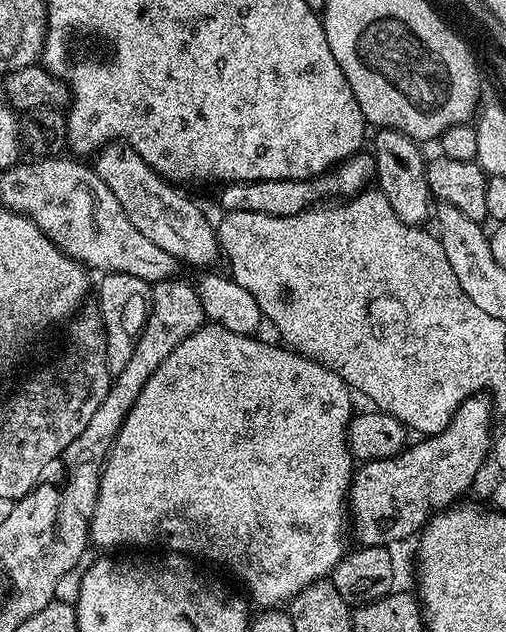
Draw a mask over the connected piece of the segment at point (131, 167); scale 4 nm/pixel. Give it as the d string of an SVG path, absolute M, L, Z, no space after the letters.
M118 140L102 146L96 151L96 158L97 162L92 163L93 171L97 173L99 180L103 180L103 184L107 184L107 188L111 188L111 192L115 192L115 200L123 204L123 212L127 212L127 218L131 220L131 224L135 224L135 228L139 228L139 232L143 232L143 236L159 244L159 248L163 248L163 252L177 259L178 263L190 262L193 266L205 266L201 268L212 267L209 265L217 256L219 258L219 243L214 223L212 221L209 223L208 216L187 195L180 194L177 191L180 189L174 183L156 174L145 163L143 156L139 156L139 152L135 152L132 146L124 141Z

